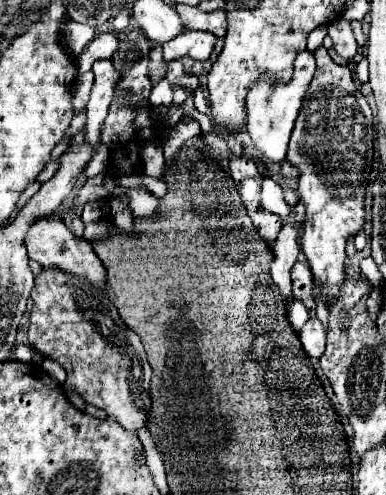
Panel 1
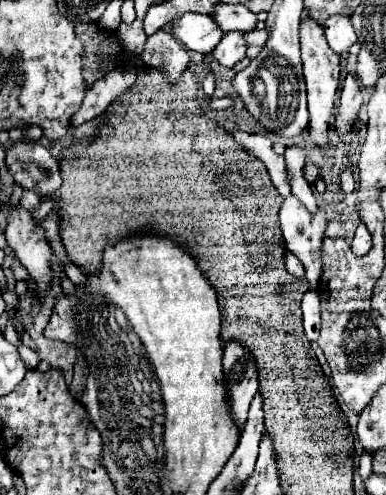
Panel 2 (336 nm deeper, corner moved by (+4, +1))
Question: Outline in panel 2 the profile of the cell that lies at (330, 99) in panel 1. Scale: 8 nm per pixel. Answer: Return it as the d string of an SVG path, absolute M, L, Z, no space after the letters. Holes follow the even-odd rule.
M303 9L301 15L301 59L303 59L303 73L305 73L305 83L307 83L307 101L309 101L309 139L325 149L327 147L327 137L331 131L331 117L333 117L333 103L339 87L339 55L331 51L331 47L325 41L323 27L315 23L309 15L307 9Z

